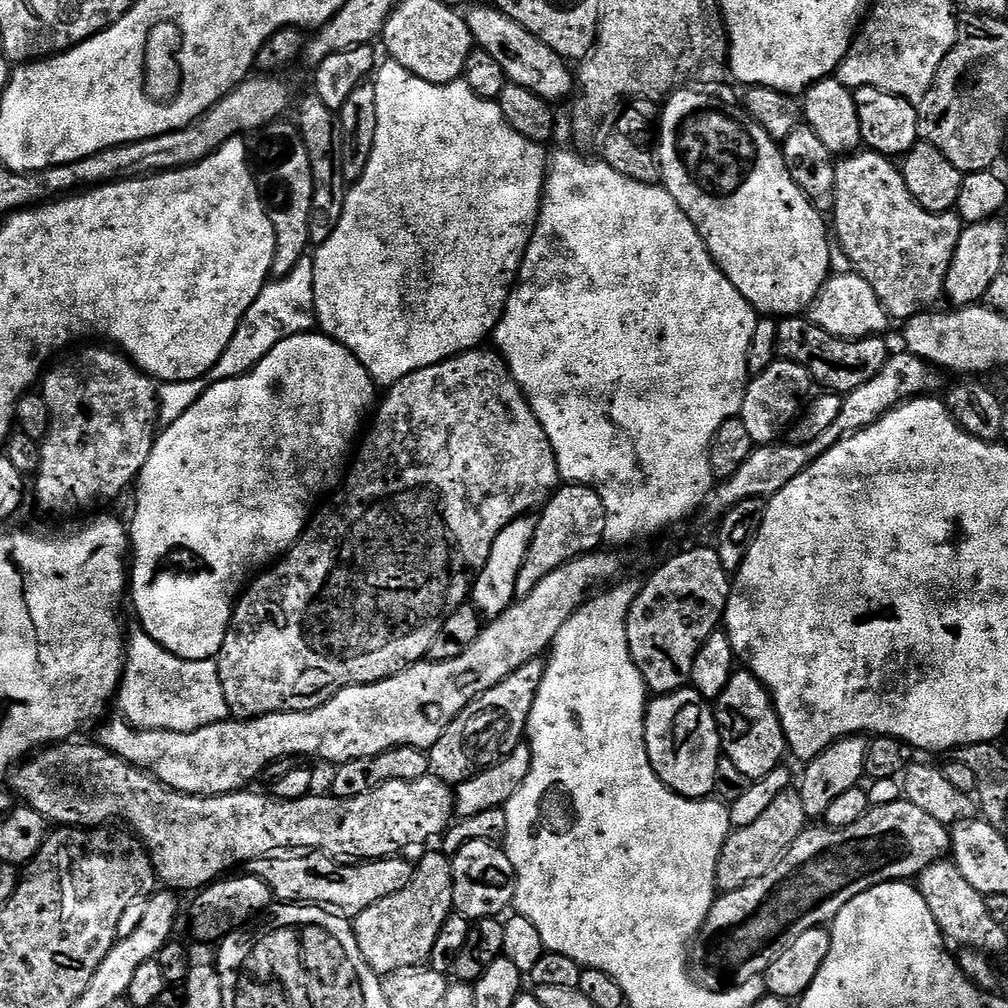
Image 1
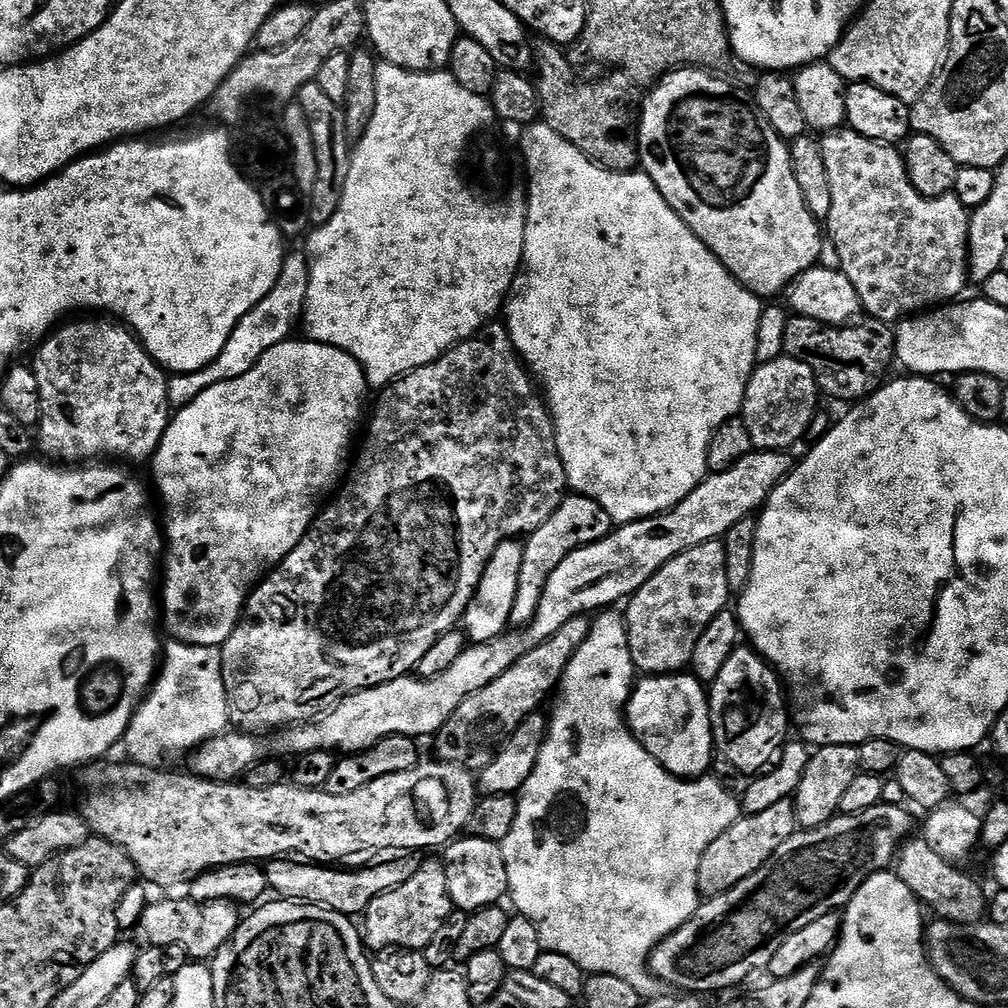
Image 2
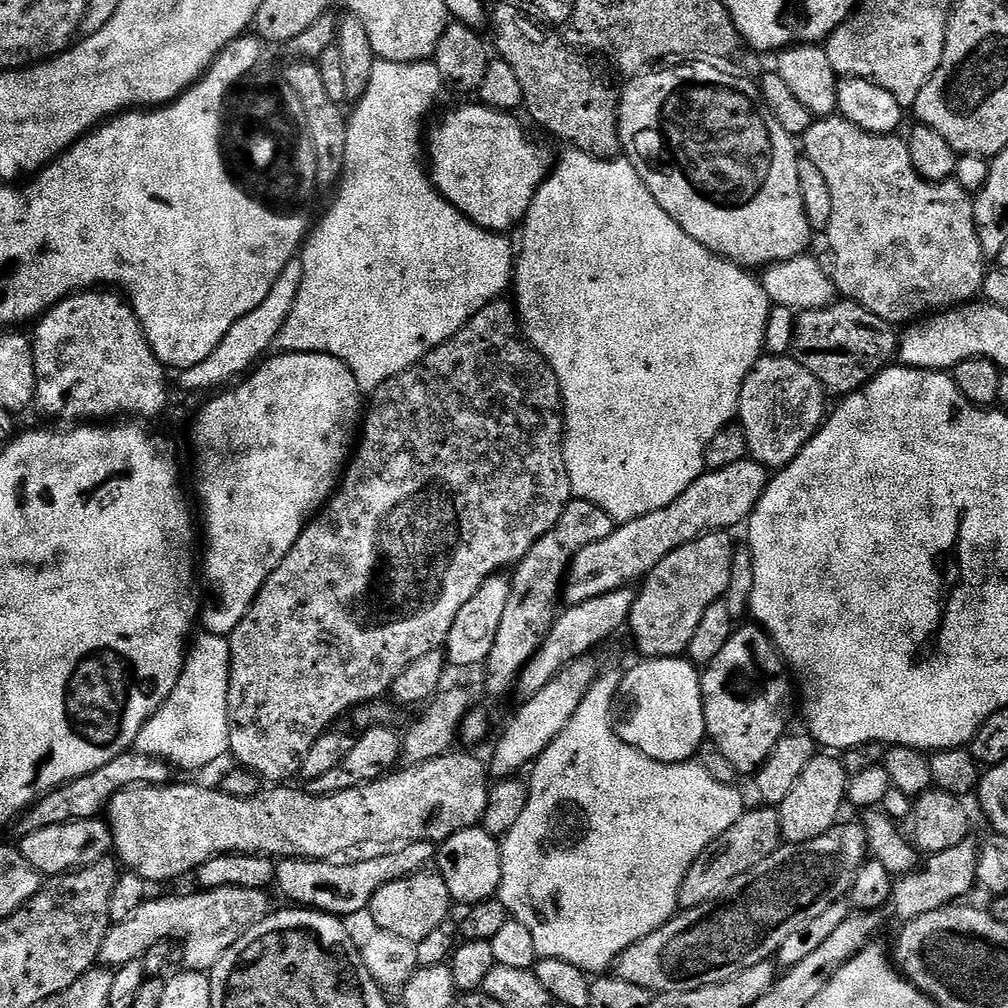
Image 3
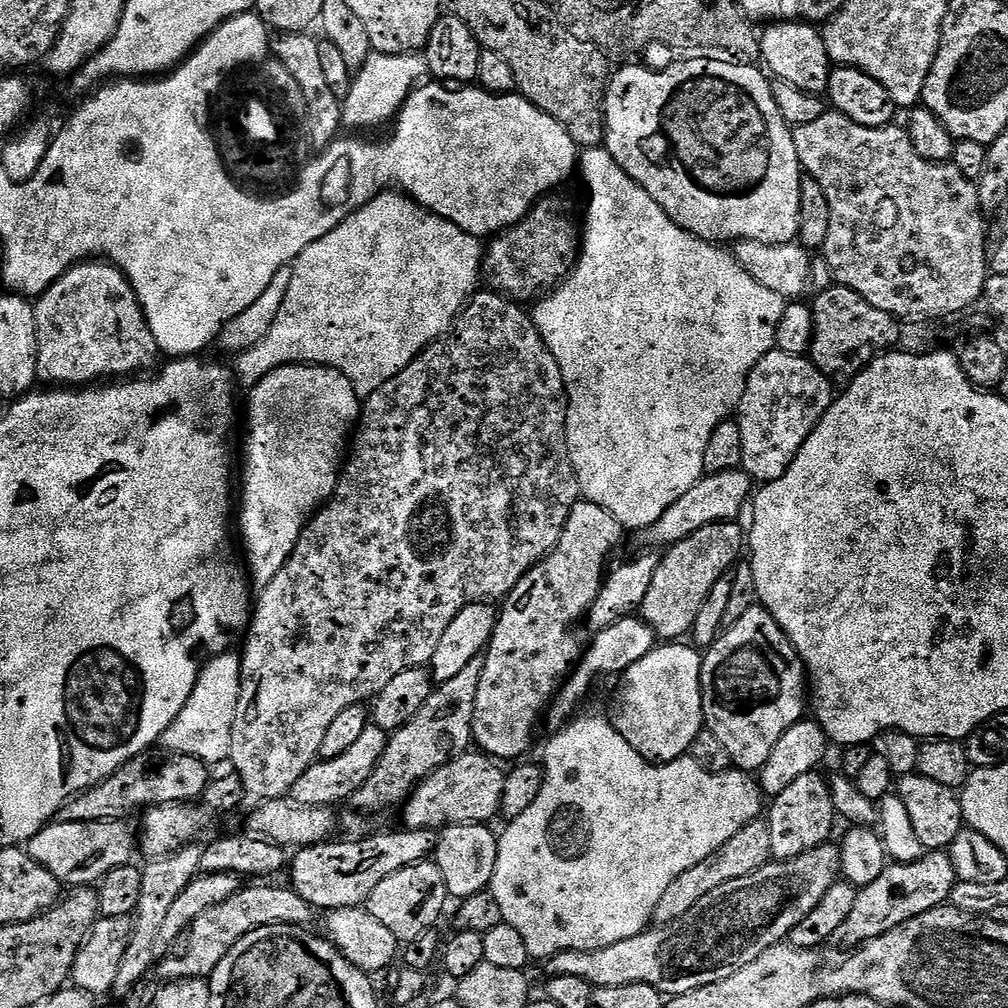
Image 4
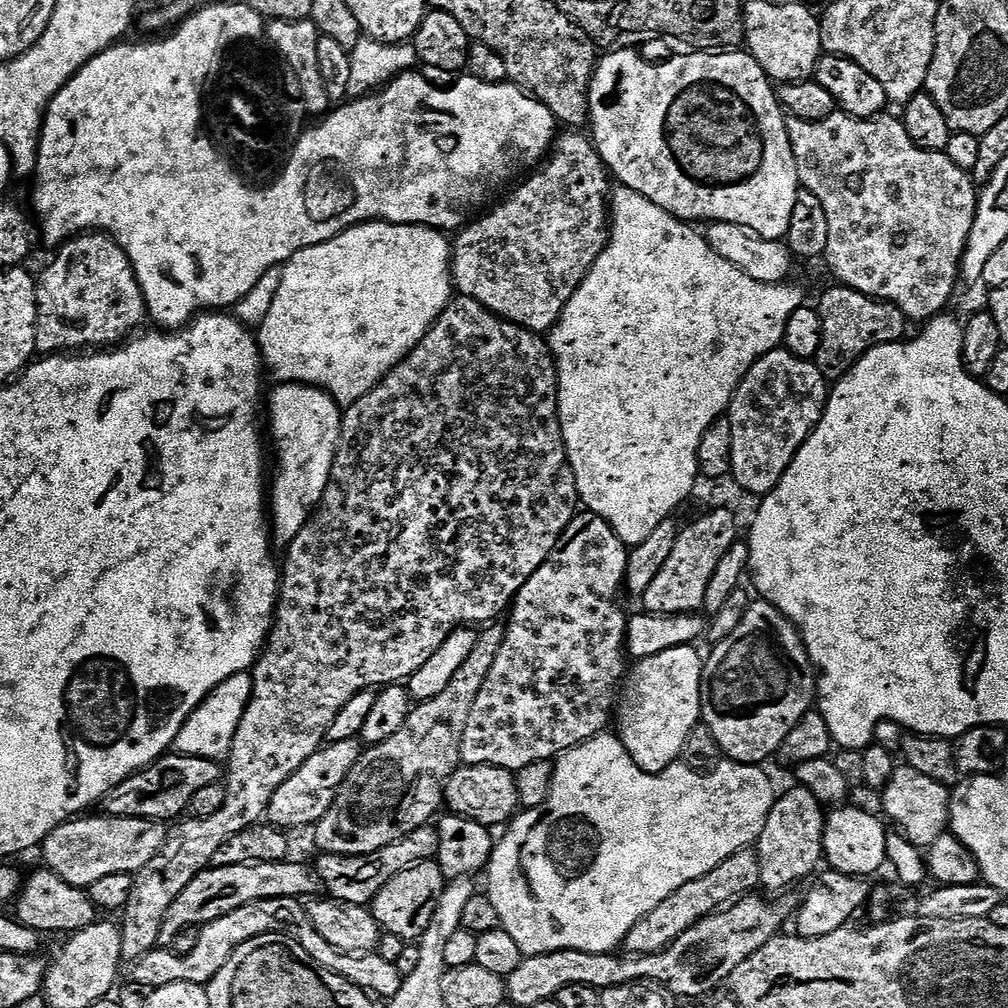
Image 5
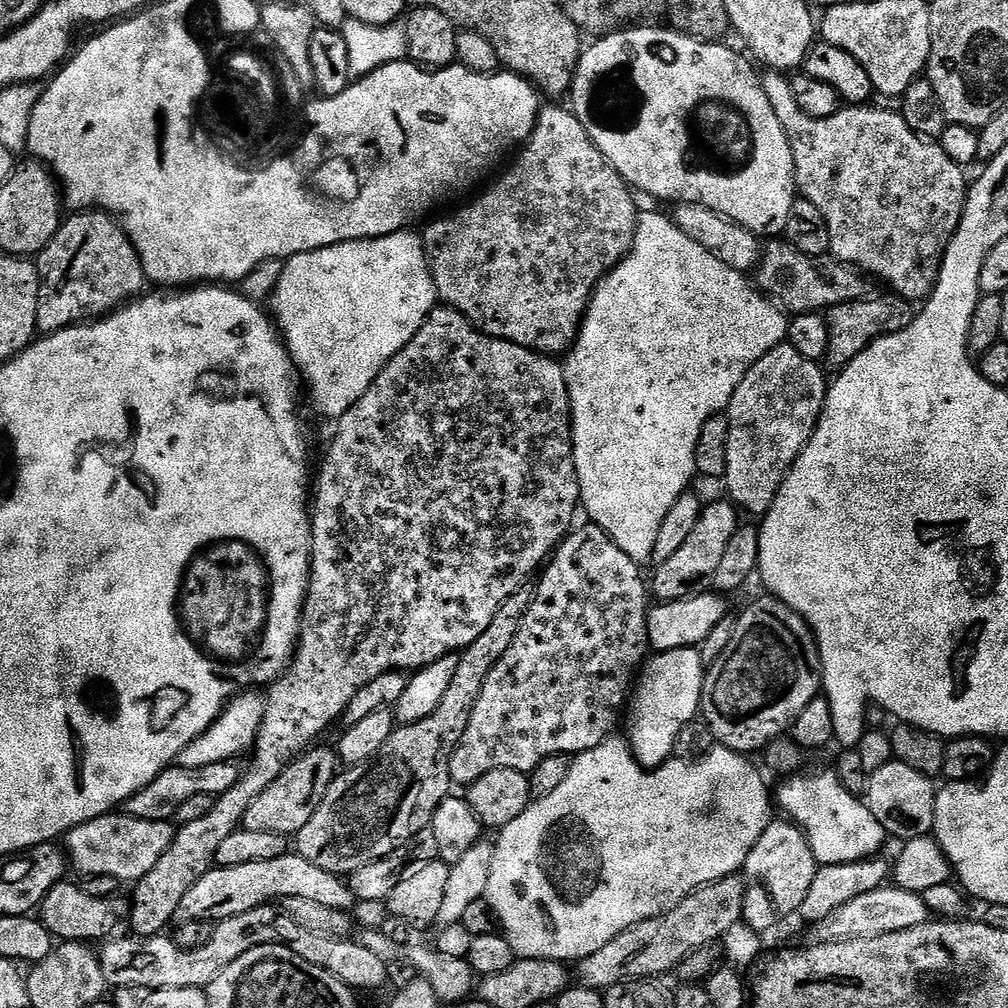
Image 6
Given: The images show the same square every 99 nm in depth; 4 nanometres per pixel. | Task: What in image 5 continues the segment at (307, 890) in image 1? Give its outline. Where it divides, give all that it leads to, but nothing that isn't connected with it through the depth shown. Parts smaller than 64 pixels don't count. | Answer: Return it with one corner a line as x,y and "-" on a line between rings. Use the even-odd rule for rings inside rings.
428,825
426,827
420,827
418,830
414,832
414,834
410,834
406,838
402,838
398,842
394,842
390,846
386,846
382,850
378,850
374,854
366,854
365,856
339,856
338,854
324,854
319,858
320,861
315,861
314,867
316,869
316,873
320,876
320,882
323,888
323,891
327,893
329,897
333,900
341,900
343,904
363,904
365,906
371,905
372,899
376,897
378,894
378,890
382,890
382,886
386,886
386,882
390,882
390,878
394,878
394,874
402,874
402,870
406,870
407,868
413,868
416,864
424,863
427,860
435,859
440,853
440,832
439,829
435,825

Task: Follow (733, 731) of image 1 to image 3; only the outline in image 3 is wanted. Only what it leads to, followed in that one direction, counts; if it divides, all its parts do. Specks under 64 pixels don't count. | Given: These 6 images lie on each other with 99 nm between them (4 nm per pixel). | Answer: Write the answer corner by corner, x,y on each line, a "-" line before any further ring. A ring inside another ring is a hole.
748,622
745,628
737,627
733,631
730,642
726,642
726,646
718,654
718,658
714,658
714,662
710,662
703,669
700,689
704,699
704,721
708,727
707,739
716,744
718,750
722,750
722,755
729,760
730,766
734,766
738,774
759,772
776,743
789,731
788,719
792,716
792,692
794,696
794,680
790,675
790,669
771,636
752,622

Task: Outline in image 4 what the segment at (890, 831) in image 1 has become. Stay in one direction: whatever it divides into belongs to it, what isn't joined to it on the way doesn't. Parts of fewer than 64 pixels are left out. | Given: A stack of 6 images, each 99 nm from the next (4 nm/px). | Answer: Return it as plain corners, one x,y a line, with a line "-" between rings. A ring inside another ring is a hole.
829,842
814,850
806,850
798,858
781,862
769,862
762,870
754,870
754,874
746,874
746,878
738,878
734,882
726,882
723,890
707,896
703,903
694,906
678,922
661,924
651,930
639,932
634,938
626,938
622,942
614,942
614,946
606,946
602,950
566,951
549,956
546,961
548,976
565,976
580,978
591,988
606,986
630,986
645,984
654,986
654,990
671,998
678,994
690,994
690,990
698,990
702,986
710,986
710,982
722,982
722,978
730,978
734,970
742,970
758,958
770,946
783,944
788,939
790,930
822,902
826,890
841,879
840,850
835,843

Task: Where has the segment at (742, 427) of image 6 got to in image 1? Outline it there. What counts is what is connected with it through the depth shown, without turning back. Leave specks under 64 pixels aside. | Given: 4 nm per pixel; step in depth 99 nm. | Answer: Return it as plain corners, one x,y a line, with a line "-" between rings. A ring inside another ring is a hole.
777,358
770,366
766,366
766,370
755,373
749,379
748,389
744,392
742,410
738,417
746,426
753,445
777,443
796,423
809,399
808,391
811,388
814,388
814,381
808,371
789,360

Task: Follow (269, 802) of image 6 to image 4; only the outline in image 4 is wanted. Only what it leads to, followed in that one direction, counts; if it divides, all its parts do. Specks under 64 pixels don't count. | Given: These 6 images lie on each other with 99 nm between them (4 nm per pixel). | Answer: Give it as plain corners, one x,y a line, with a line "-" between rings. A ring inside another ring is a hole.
368,723
366,730
362,730
362,735
343,754
338,754
338,758
317,759
315,764
308,767
306,774
302,774
298,782
294,782
290,793
292,803
300,804
303,808
335,809
336,804
343,800
344,803
351,801
352,795
360,789
362,782
366,782
366,778
370,778
374,766
378,766
378,762
382,760
382,754
386,754
388,738
389,733
376,724

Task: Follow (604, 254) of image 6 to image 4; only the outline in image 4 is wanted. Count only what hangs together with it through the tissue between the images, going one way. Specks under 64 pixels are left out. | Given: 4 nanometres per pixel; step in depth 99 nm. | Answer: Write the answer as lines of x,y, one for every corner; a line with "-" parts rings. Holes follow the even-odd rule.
552,194
539,200
528,211
526,218
522,218
522,222
518,222
515,228
507,228
487,245
482,272
486,277
487,287
491,291
498,292
500,295
517,302
525,302
524,300
532,302
551,292
553,288
563,284
568,279
568,274
575,268
580,254
582,228
577,221
576,224
572,221
572,216
568,213
567,202
559,200
558,197
559,195

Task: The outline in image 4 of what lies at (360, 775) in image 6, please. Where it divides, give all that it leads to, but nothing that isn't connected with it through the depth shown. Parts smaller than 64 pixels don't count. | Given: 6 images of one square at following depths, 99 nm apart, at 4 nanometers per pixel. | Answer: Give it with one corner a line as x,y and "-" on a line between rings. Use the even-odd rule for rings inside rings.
483,655
475,656
470,666
465,666
460,673
454,674
454,678
450,678
444,684
436,684
430,698
426,698
426,706
422,706
422,710
418,710
418,714
414,714
414,718
406,722
406,726
389,735
386,754
382,754
382,760
378,762
378,766
374,766
370,778
366,778
366,782
362,782
360,789
352,795
350,807
356,811
356,816
348,820
350,831
360,832
356,834
367,833
369,831
367,828
371,826
375,816
384,816
387,812
394,811
396,807
397,811
427,776
434,774
442,766
446,766
451,760
456,760
473,747
474,698
478,698
478,682
482,678
483,669

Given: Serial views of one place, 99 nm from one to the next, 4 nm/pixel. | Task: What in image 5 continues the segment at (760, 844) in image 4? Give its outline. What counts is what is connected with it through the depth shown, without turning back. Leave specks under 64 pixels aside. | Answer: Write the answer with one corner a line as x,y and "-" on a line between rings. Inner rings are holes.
741,850
738,854
730,854
722,866
714,866
710,874
698,878
694,882
686,882
682,890
674,890
666,902
658,902
630,934
626,934
622,948
633,956
645,956
666,950
679,936
686,934
690,926
694,926
702,918
711,916
713,912
723,909
729,902
735,902
741,896
755,893
760,888
760,857
755,851

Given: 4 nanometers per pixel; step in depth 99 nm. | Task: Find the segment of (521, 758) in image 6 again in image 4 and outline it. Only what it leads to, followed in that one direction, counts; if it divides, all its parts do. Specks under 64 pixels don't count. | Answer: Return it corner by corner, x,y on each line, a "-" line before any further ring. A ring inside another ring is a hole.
581,498
574,510
570,510
570,518
566,518
562,538
558,538
554,550
543,556
520,579
518,586
514,586
511,594
504,597
498,608
498,619
492,637
483,653
484,669
478,682
478,698
474,698
472,742
483,755
497,762
516,762
527,757
524,755
532,748
536,723
539,720
541,723
556,693
560,691
560,685
582,655
582,644
576,641
572,627
587,617
588,607
592,605
594,598
598,598
598,590
604,584
606,569
609,567
608,559
623,536
626,536
626,529
616,521
614,514

